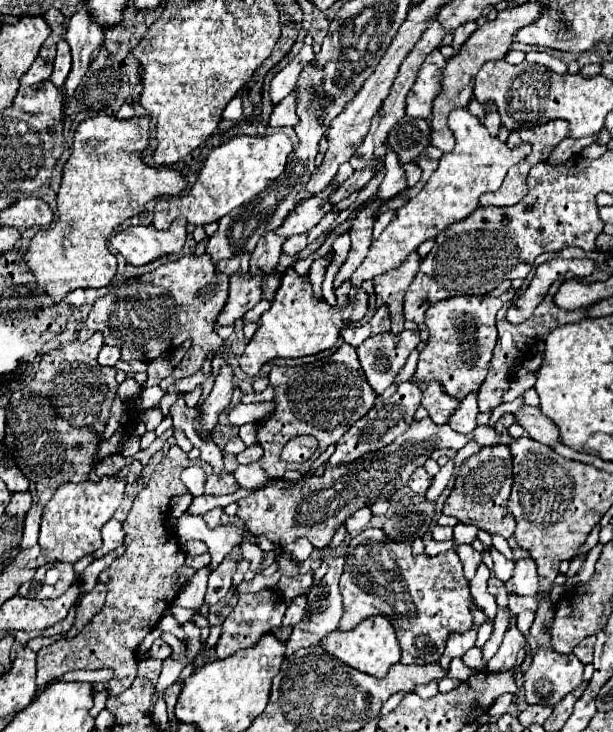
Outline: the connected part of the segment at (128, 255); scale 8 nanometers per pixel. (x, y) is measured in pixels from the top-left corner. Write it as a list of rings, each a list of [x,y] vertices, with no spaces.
[[[175,219],[167,231],[159,231],[153,225],[133,225],[119,231],[111,239],[111,245],[127,259],[127,263],[139,267],[161,255],[179,253],[185,245],[185,225],[185,219]]]

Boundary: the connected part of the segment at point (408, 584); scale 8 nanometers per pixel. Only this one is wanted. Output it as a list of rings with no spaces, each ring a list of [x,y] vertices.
[[[363,529],[359,535],[355,535],[347,549],[361,549],[361,567],[347,569],[343,577],[343,619],[339,623],[339,629],[349,629],[357,625],[357,621],[371,617],[371,615],[385,615],[393,617],[393,625],[397,629],[397,637],[401,643],[401,663],[437,663],[447,637],[451,633],[465,633],[473,625],[471,609],[469,609],[469,583],[463,577],[463,565],[459,561],[459,555],[449,549],[445,553],[439,553],[435,557],[429,557],[425,553],[413,555],[409,541],[393,541],[389,539],[381,529]]]

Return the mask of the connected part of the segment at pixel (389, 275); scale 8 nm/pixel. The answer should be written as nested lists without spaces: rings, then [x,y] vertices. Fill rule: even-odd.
[[[413,251],[397,269],[381,273],[381,275],[377,275],[373,279],[377,305],[381,305],[381,303],[389,305],[393,333],[401,333],[403,331],[403,323],[405,323],[403,301],[405,301],[405,293],[407,293],[409,285],[413,283],[415,275],[417,275],[419,263],[421,263],[419,253]]]

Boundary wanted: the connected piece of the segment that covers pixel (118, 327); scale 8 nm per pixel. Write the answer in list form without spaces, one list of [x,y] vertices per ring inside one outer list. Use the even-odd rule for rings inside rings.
[[[183,255],[177,261],[163,263],[157,269],[135,277],[129,285],[117,287],[115,291],[99,297],[79,331],[79,339],[87,339],[91,333],[101,331],[107,345],[121,349],[123,361],[151,361],[171,353],[185,339],[199,343],[209,335],[227,303],[227,297],[229,283],[215,275],[211,255]]]

